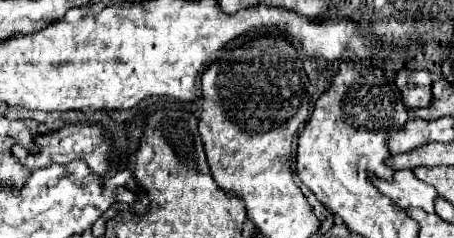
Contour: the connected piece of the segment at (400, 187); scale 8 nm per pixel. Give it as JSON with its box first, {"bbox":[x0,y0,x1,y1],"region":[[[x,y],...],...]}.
{"bbox":[372,169,438,213],"region":[[[410,169],[394,171],[392,183],[380,181],[376,177],[372,177],[372,181],[378,187],[378,191],[382,195],[390,197],[392,203],[398,205],[400,209],[420,207],[426,213],[434,213],[434,199],[438,197],[438,193],[434,191],[434,187],[430,187],[430,185],[422,183],[418,177],[414,177]]]}

